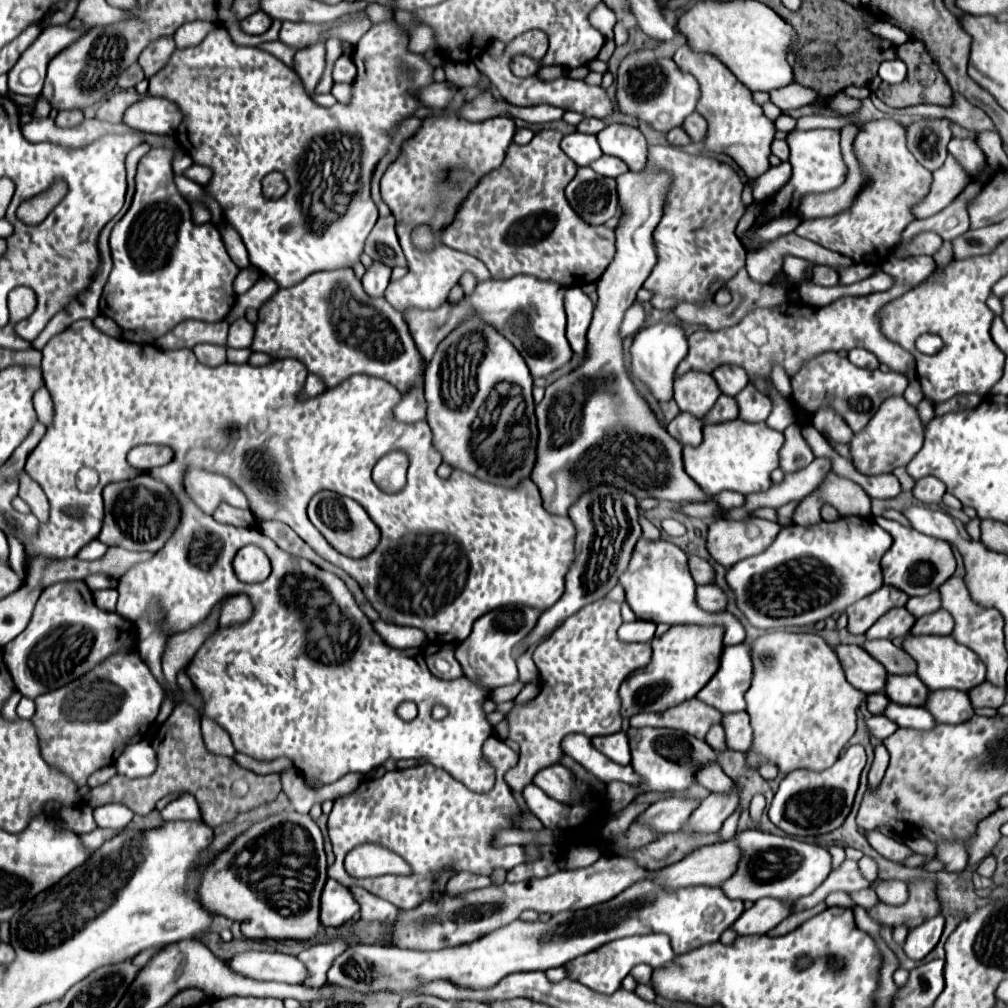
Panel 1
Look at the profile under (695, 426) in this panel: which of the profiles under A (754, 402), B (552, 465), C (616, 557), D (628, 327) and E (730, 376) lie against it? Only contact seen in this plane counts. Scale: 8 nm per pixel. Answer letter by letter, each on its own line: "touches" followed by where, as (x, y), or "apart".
A: apart
B: touches (672, 435)
C: apart
D: apart
E: apart

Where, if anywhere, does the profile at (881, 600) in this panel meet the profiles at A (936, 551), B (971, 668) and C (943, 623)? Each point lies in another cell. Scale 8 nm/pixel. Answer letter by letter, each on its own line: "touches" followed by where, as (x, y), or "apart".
A: touches (897, 589)
B: apart
C: apart

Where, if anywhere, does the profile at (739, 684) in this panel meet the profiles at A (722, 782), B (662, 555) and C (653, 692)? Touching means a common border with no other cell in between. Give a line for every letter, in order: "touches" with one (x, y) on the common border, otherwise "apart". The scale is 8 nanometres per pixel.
A: apart
B: touches (734, 645)
C: touches (713, 674)

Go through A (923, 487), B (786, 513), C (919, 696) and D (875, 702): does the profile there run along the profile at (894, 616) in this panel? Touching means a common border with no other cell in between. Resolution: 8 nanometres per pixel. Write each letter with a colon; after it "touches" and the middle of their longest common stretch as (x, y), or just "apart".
A: apart
B: apart
C: apart
D: apart

